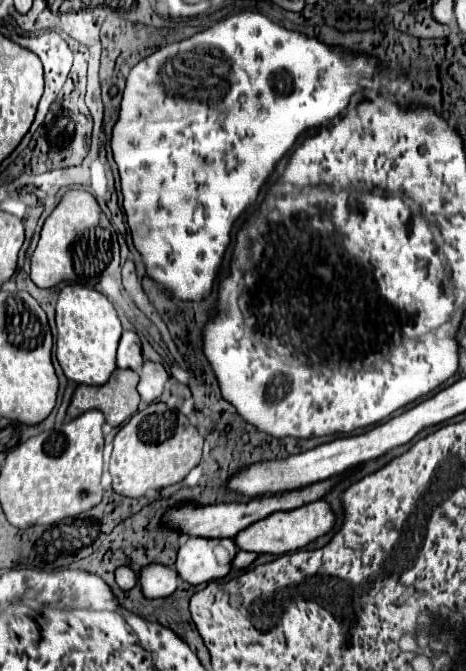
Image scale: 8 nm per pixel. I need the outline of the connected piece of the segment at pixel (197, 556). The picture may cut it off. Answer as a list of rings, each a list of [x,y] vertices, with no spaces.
[[[192,536],[178,550],[176,570],[192,586],[220,580],[230,574],[238,546],[232,538]]]

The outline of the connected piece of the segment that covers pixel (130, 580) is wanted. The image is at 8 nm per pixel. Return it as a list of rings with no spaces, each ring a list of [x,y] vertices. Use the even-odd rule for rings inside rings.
[[[120,566],[120,568],[116,570],[116,584],[118,584],[122,590],[132,590],[134,584],[136,584],[136,574],[134,574],[130,568]]]

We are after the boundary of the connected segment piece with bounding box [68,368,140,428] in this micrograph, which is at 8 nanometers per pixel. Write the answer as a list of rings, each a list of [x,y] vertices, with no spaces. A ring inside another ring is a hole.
[[[114,370],[102,386],[78,386],[68,406],[68,418],[78,418],[86,410],[100,410],[110,426],[124,424],[140,406],[136,390],[138,374],[134,370]]]

